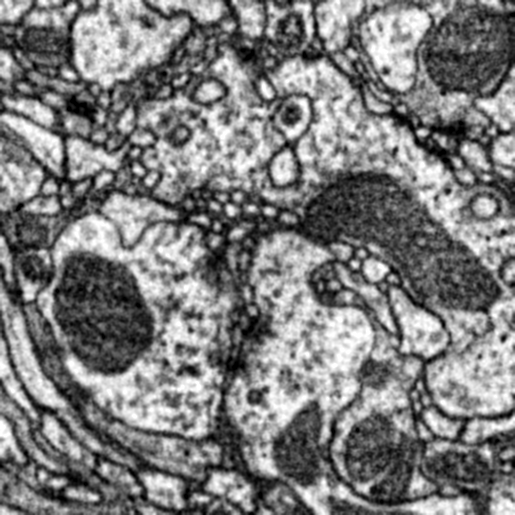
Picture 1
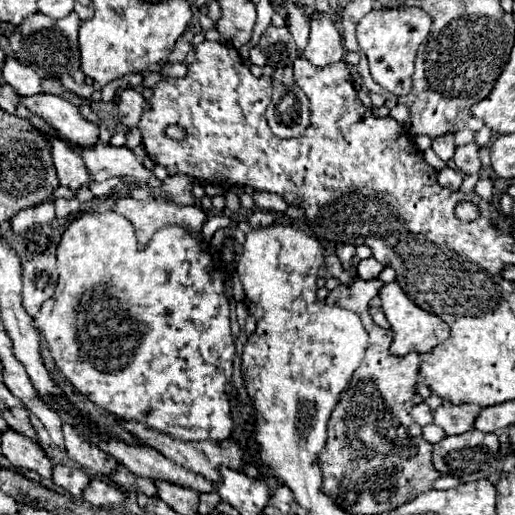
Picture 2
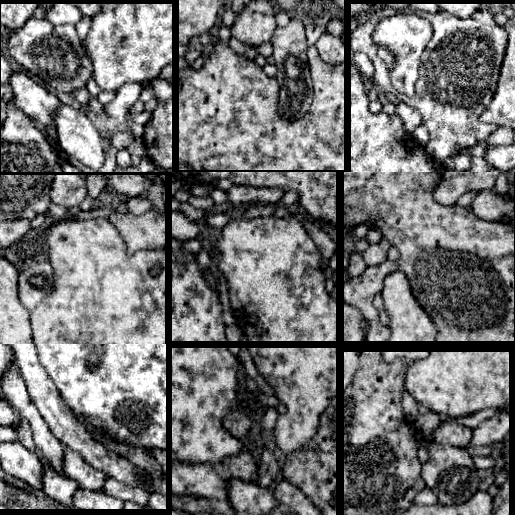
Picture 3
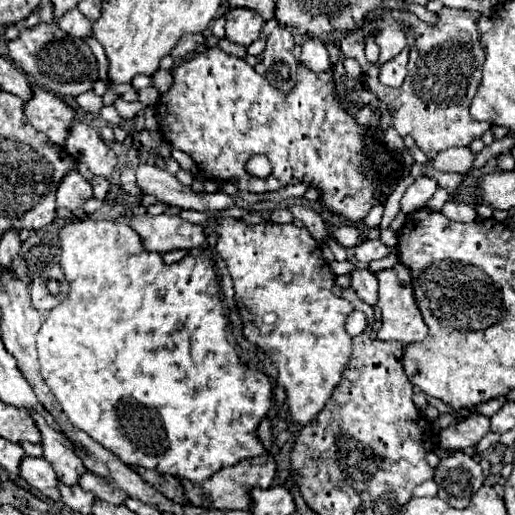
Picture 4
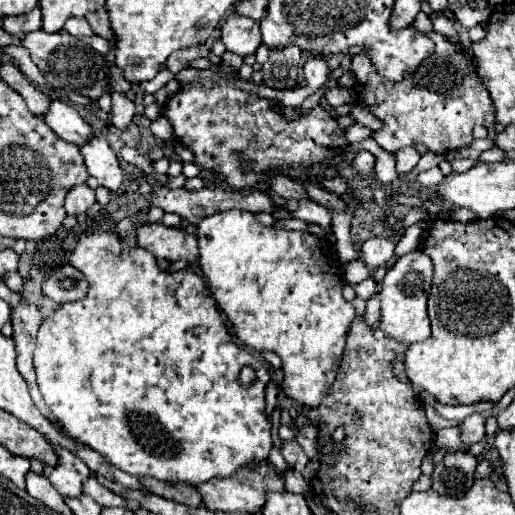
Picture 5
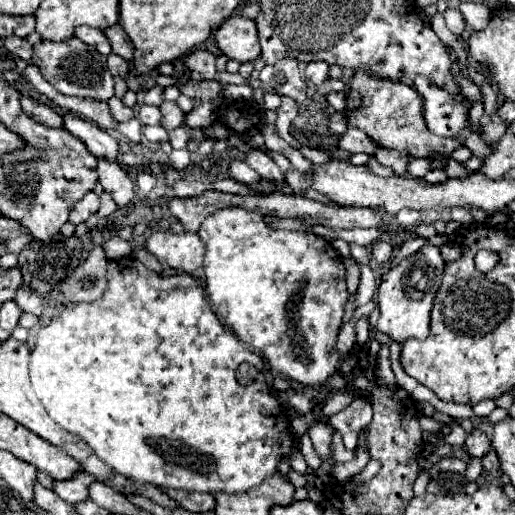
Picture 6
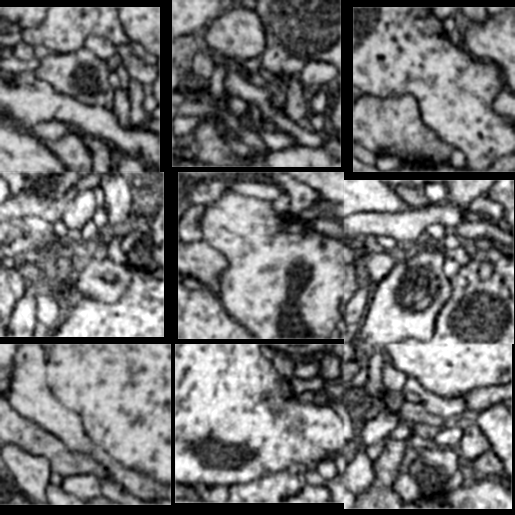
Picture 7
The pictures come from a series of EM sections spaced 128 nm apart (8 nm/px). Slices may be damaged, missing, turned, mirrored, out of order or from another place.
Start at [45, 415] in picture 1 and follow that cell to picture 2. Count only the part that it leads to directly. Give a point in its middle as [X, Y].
[85, 454]

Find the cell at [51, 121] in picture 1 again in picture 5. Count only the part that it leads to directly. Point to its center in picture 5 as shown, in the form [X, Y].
[102, 163]

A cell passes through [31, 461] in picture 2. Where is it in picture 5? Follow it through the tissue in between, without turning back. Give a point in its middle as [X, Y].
[38, 488]

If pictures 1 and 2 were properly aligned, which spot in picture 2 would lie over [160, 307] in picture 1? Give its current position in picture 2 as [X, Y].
[167, 305]

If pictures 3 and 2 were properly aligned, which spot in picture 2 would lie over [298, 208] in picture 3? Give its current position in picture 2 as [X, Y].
[310, 215]

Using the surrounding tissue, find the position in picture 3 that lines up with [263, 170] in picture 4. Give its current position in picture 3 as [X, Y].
[267, 164]

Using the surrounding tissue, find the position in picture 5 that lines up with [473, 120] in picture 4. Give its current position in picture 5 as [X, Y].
[478, 119]

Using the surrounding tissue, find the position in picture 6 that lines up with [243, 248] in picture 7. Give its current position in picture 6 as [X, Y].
[241, 245]

